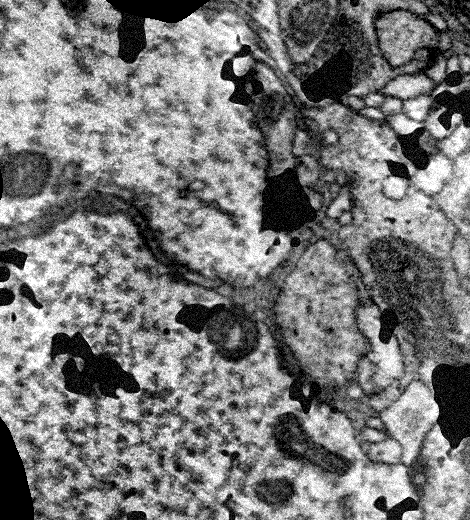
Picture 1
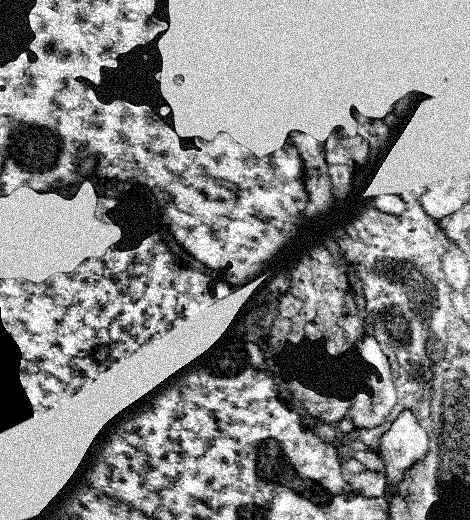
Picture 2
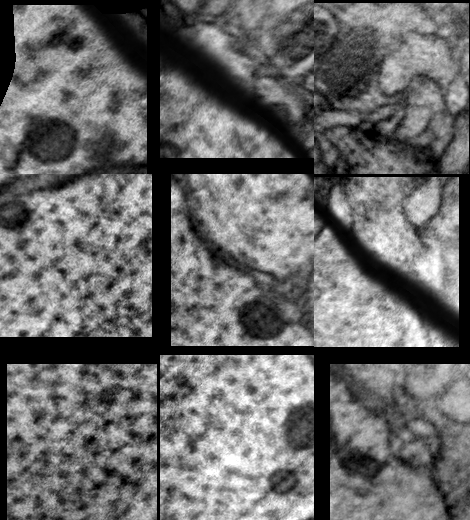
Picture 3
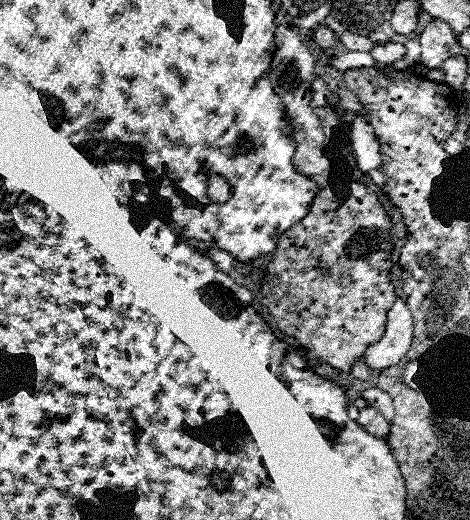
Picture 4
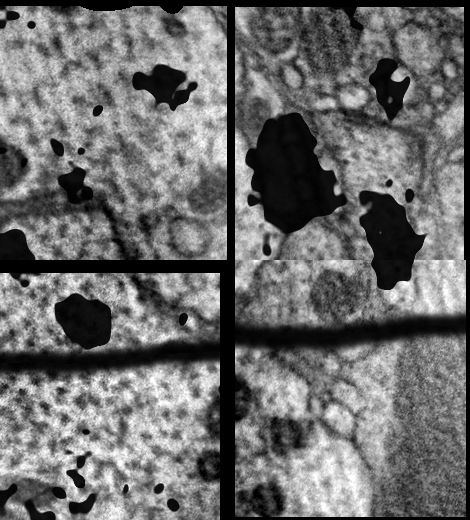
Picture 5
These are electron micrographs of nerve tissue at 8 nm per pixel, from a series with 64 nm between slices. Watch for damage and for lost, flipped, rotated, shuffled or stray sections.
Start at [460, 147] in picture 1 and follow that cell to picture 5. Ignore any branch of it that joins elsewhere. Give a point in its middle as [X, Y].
[448, 126]

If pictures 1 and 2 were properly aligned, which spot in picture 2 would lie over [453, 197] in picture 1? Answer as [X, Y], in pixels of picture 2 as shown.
[454, 224]

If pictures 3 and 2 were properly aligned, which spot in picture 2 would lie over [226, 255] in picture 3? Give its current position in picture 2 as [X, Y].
[202, 266]

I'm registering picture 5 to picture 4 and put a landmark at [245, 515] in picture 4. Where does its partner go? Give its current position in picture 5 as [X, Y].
[251, 484]

